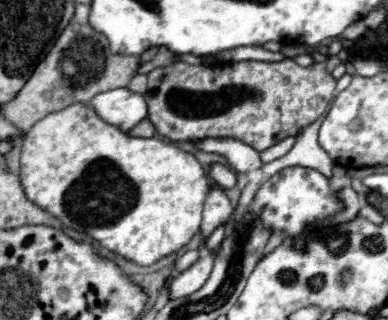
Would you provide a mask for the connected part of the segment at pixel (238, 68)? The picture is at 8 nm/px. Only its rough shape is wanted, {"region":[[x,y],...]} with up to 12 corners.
{"region":[[173,62],[147,74],[169,140],[265,150],[335,96],[327,62]]}

